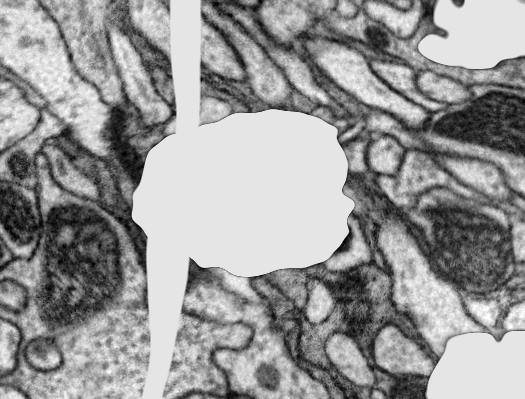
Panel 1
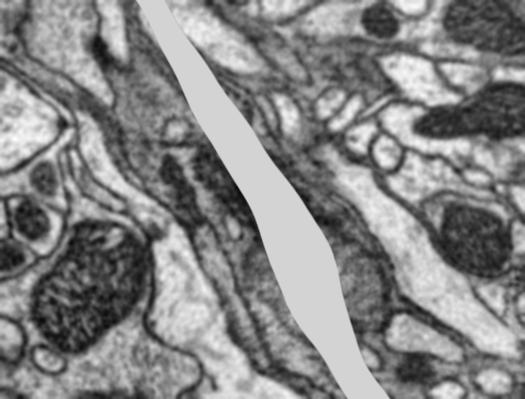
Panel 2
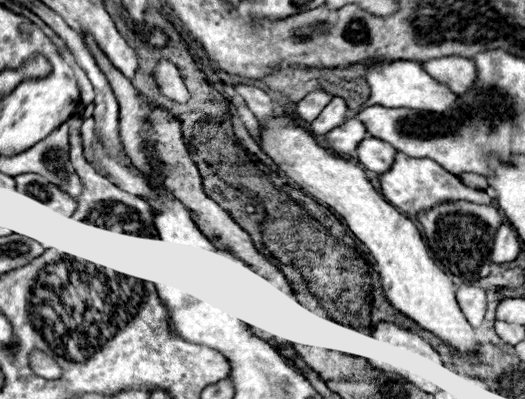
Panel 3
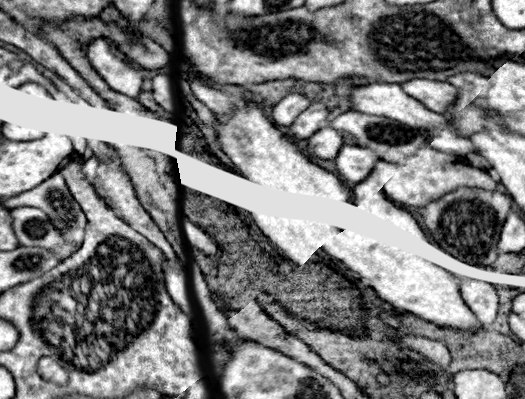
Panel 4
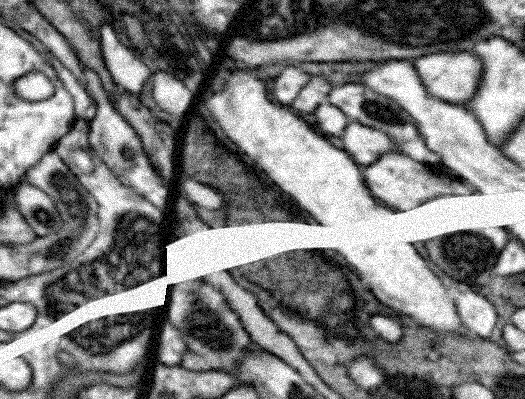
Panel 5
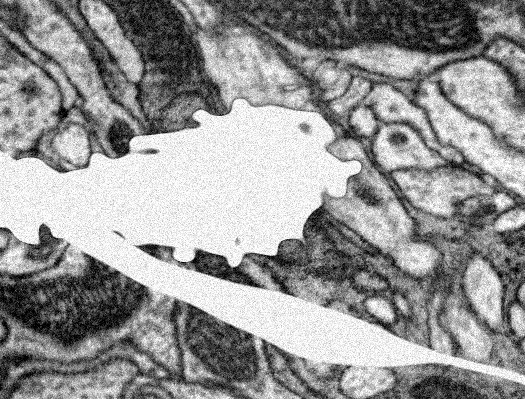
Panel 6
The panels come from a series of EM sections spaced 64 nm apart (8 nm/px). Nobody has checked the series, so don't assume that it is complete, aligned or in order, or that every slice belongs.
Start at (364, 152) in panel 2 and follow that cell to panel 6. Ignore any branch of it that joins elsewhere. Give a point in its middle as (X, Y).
(363, 122)

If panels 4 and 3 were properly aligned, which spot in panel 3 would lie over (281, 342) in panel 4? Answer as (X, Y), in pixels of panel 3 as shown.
(287, 353)

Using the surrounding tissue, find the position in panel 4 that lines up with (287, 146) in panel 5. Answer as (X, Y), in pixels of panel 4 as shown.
(279, 166)

